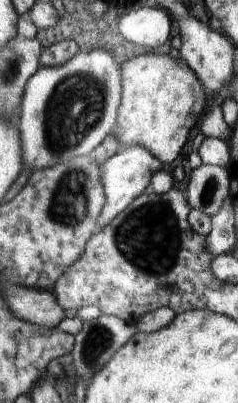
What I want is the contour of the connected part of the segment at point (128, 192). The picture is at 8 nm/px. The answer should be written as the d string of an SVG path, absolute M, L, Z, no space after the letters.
M127 146L115 153L102 163L101 179L104 185L106 202L98 217L100 230L106 226L120 211L123 211L134 199L149 190L150 181L154 172L162 169L159 161L148 149L143 146Z

